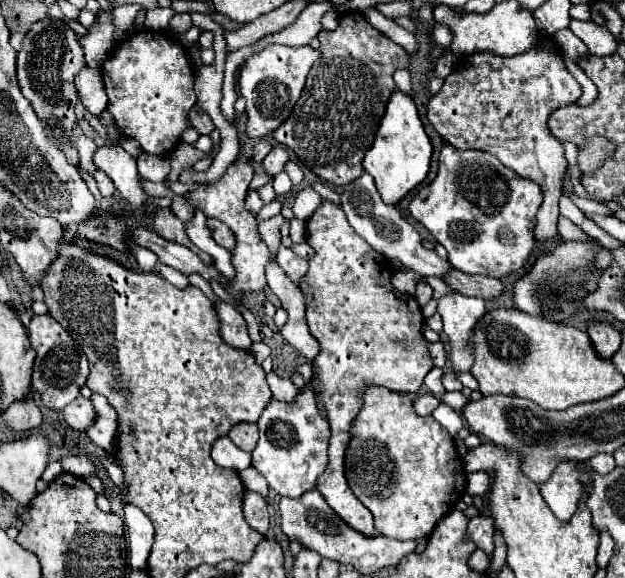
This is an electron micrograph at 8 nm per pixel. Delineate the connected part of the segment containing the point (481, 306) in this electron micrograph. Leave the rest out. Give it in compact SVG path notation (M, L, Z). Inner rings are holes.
M455 292L437 300L437 314L443 320L443 332L451 342L451 364L457 372L467 372L473 364L473 350L469 338L473 326L485 314L485 300L469 298Z

